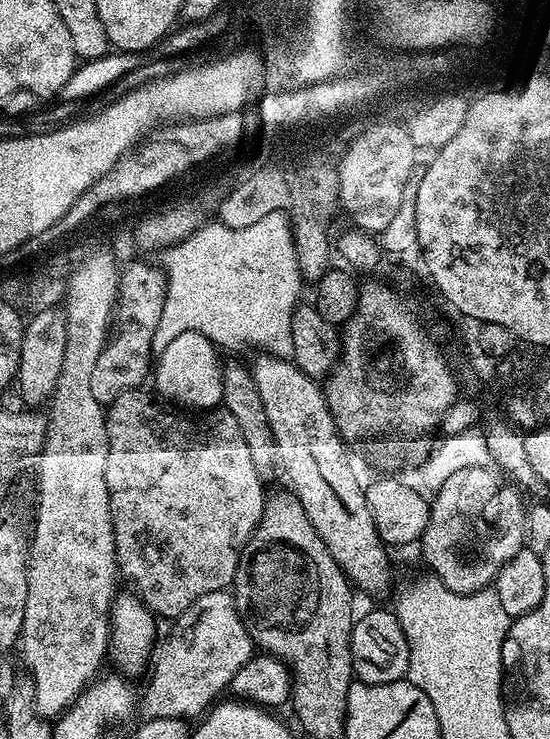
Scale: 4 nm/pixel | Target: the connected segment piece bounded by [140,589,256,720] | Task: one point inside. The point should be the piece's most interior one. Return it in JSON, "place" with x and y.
{"place":[195,664]}

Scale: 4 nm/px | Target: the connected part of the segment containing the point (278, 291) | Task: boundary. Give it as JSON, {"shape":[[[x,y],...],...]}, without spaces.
{"shape":[[[254,222],[256,228],[246,226],[244,229],[230,229],[222,223],[205,223],[197,228],[185,240],[163,251],[162,268],[165,273],[166,298],[162,314],[153,334],[152,349],[161,352],[178,338],[179,334],[200,332],[215,345],[222,341],[240,346],[248,346],[248,336],[256,332],[256,336],[264,336],[264,332],[272,332],[276,328],[276,320],[280,320],[280,304],[288,300],[288,292],[302,292],[304,281],[299,272],[297,260],[276,260],[272,252],[276,252],[276,244],[268,244],[268,236],[260,232],[260,224]]]}

